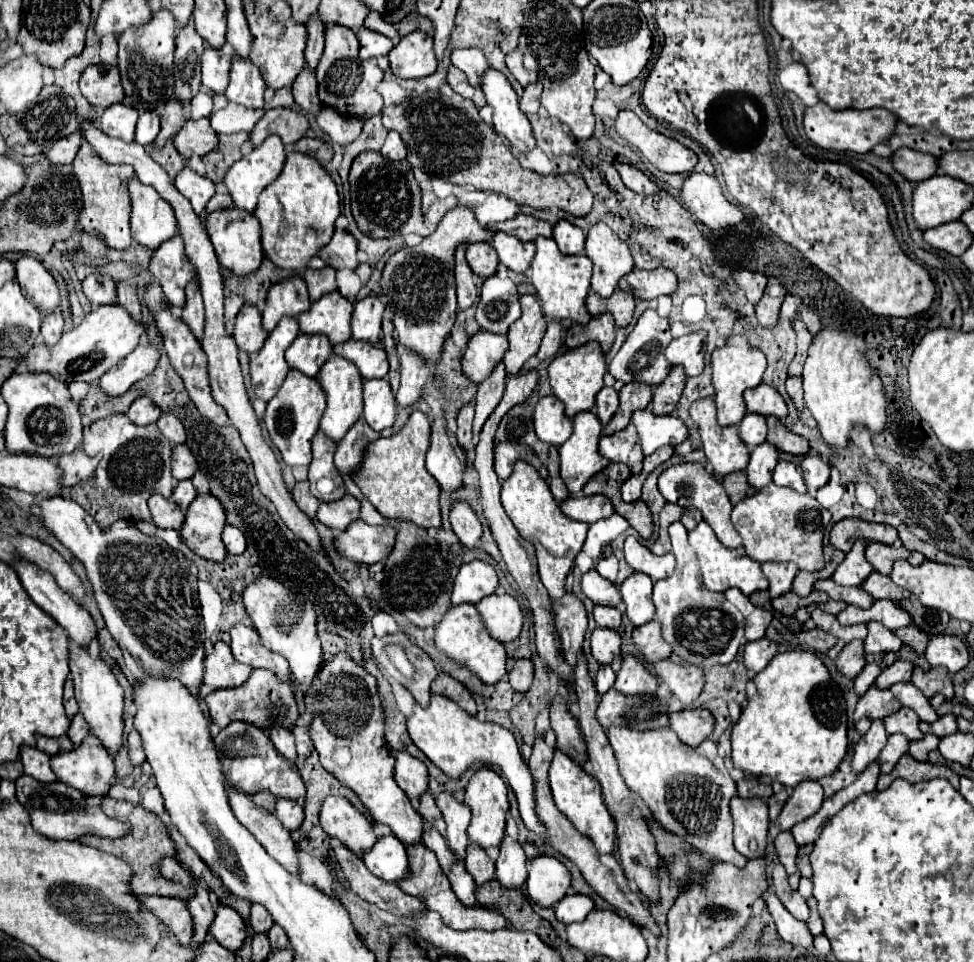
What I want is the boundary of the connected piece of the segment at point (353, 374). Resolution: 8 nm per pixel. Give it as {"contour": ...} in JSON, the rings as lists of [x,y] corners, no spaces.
{"contour":[[[332,354],[326,364],[322,366],[318,380],[326,392],[328,406],[324,410],[324,416],[320,420],[320,428],[330,434],[334,442],[340,442],[346,430],[362,416],[362,376],[358,374],[358,368],[352,362],[346,362],[346,358],[338,358],[338,354]]]}

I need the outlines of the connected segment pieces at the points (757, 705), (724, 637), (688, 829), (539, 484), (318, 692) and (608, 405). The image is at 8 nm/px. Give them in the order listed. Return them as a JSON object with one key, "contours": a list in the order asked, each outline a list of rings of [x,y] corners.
{"contours":[[[[788,650],[776,654],[774,660],[754,676],[758,694],[748,698],[740,720],[732,726],[732,762],[736,768],[780,782],[782,786],[798,786],[804,780],[820,780],[838,770],[848,748],[848,716],[846,700],[840,686],[832,680],[824,662],[806,650]]],[[[674,522],[670,526],[670,540],[672,554],[676,556],[676,570],[672,576],[654,584],[656,620],[662,622],[662,636],[686,664],[696,664],[702,668],[728,664],[734,660],[744,638],[744,618],[722,592],[712,592],[702,586],[698,558],[688,542],[688,530],[682,522]]],[[[610,726],[610,744],[628,788],[646,802],[666,830],[686,838],[690,846],[706,852],[714,860],[732,862],[738,868],[746,866],[748,860],[732,846],[730,798],[736,794],[736,784],[720,756],[714,762],[700,748],[682,744],[670,728],[638,732]]],[[[522,460],[514,464],[514,472],[508,480],[502,484],[502,506],[512,520],[512,524],[518,528],[520,536],[528,540],[530,544],[538,546],[536,558],[538,558],[538,574],[542,584],[546,586],[550,598],[560,598],[564,594],[564,578],[572,572],[574,558],[582,550],[582,544],[586,540],[588,524],[570,520],[562,514],[560,504],[550,494],[550,488],[546,480],[540,478],[538,470]]],[[[338,652],[326,660],[322,670],[318,670],[314,676],[314,682],[304,694],[304,704],[306,710],[314,716],[308,732],[320,754],[320,764],[330,774],[334,774],[338,782],[354,790],[370,816],[376,822],[390,826],[404,844],[416,844],[422,840],[424,846],[428,846],[438,856],[438,862],[446,872],[454,894],[466,906],[474,906],[476,884],[474,878],[466,874],[464,860],[454,862],[454,854],[450,854],[444,836],[438,834],[434,826],[424,828],[422,816],[412,808],[406,794],[394,782],[394,756],[384,740],[384,710],[378,698],[376,678],[356,664],[348,652]]],[[[604,386],[596,394],[596,416],[606,426],[610,422],[610,418],[616,414],[616,410],[618,410],[618,392],[614,388]]]]}

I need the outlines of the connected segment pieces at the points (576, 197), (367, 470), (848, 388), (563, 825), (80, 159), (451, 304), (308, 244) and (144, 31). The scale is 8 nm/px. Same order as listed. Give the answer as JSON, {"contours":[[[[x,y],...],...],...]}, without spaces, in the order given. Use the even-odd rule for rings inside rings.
{"contours":[[[[432,92],[412,94],[400,104],[382,108],[382,124],[388,130],[396,130],[406,148],[412,168],[422,168],[432,178],[442,178],[452,184],[470,184],[476,190],[490,190],[504,194],[518,206],[530,208],[560,208],[572,216],[586,216],[592,208],[592,192],[588,190],[582,174],[548,174],[540,176],[532,170],[524,170],[518,158],[512,156],[510,146],[502,136],[486,124],[474,102],[452,94],[452,98],[432,96]]],[[[412,412],[406,426],[394,436],[378,438],[366,446],[366,454],[358,472],[352,480],[358,484],[362,494],[372,506],[388,520],[410,520],[422,528],[440,528],[440,506],[438,506],[438,482],[428,474],[424,456],[430,444],[430,420],[422,412]]],[[[836,324],[822,328],[810,344],[808,358],[804,364],[804,402],[806,408],[818,422],[824,440],[834,448],[844,448],[850,440],[850,428],[858,422],[866,424],[870,432],[880,432],[886,426],[886,392],[882,390],[882,380],[872,370],[866,358],[866,342],[848,330],[840,330]]],[[[538,732],[536,734],[536,742],[534,742],[534,752],[532,752],[530,760],[528,760],[528,768],[530,768],[530,774],[534,778],[534,796],[536,796],[538,818],[542,822],[542,826],[546,826],[546,834],[550,834],[550,846],[556,852],[560,852],[562,856],[570,858],[578,866],[578,870],[582,872],[582,876],[590,884],[590,888],[596,894],[600,894],[610,906],[614,906],[620,914],[624,914],[630,920],[634,920],[636,926],[648,928],[654,936],[660,936],[660,926],[654,922],[654,918],[650,914],[650,906],[644,906],[644,898],[638,892],[630,890],[628,880],[624,876],[624,870],[622,870],[620,862],[612,854],[598,854],[596,848],[594,848],[594,844],[590,842],[590,838],[586,838],[584,834],[580,834],[578,830],[574,830],[574,826],[570,824],[570,820],[556,808],[556,804],[552,800],[550,786],[548,786],[548,770],[550,770],[552,756],[554,756],[554,748],[550,748],[544,742],[544,736]]],[[[86,142],[80,146],[72,168],[84,196],[84,210],[80,214],[80,226],[88,226],[90,234],[102,234],[104,242],[110,248],[118,248],[118,250],[128,248],[132,242],[132,236],[130,236],[130,224],[128,224],[130,196],[128,196],[126,186],[128,186],[128,180],[134,176],[134,170],[126,164],[116,166],[116,164],[102,162],[102,158],[98,158],[98,154],[94,154],[94,150],[86,146]]],[[[456,206],[450,210],[436,232],[426,236],[422,244],[398,250],[386,264],[382,274],[382,296],[394,308],[394,326],[400,342],[424,356],[432,368],[442,354],[442,344],[456,318],[456,284],[454,284],[454,252],[462,242],[478,242],[490,238],[492,232],[482,228],[472,210]]],[[[290,152],[280,176],[260,194],[254,216],[262,226],[262,246],[266,256],[278,268],[302,272],[306,270],[308,260],[316,256],[334,234],[334,220],[340,216],[338,188],[316,158]]],[[[158,10],[146,26],[134,26],[118,38],[118,66],[126,92],[124,104],[134,106],[140,114],[164,106],[174,94],[174,38],[176,22],[168,10]]]]}

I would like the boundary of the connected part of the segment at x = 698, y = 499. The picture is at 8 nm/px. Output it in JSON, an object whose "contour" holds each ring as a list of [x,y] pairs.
{"contour":[[[688,462],[688,464],[678,464],[678,466],[670,466],[666,468],[660,478],[658,478],[658,488],[660,494],[678,506],[684,508],[698,508],[704,516],[704,520],[712,526],[712,530],[716,532],[718,540],[728,546],[728,548],[738,548],[742,546],[742,538],[740,534],[734,530],[734,524],[730,522],[730,512],[732,512],[732,504],[730,498],[722,486],[722,482],[718,482],[712,474],[706,472],[706,468],[698,462]]]}

